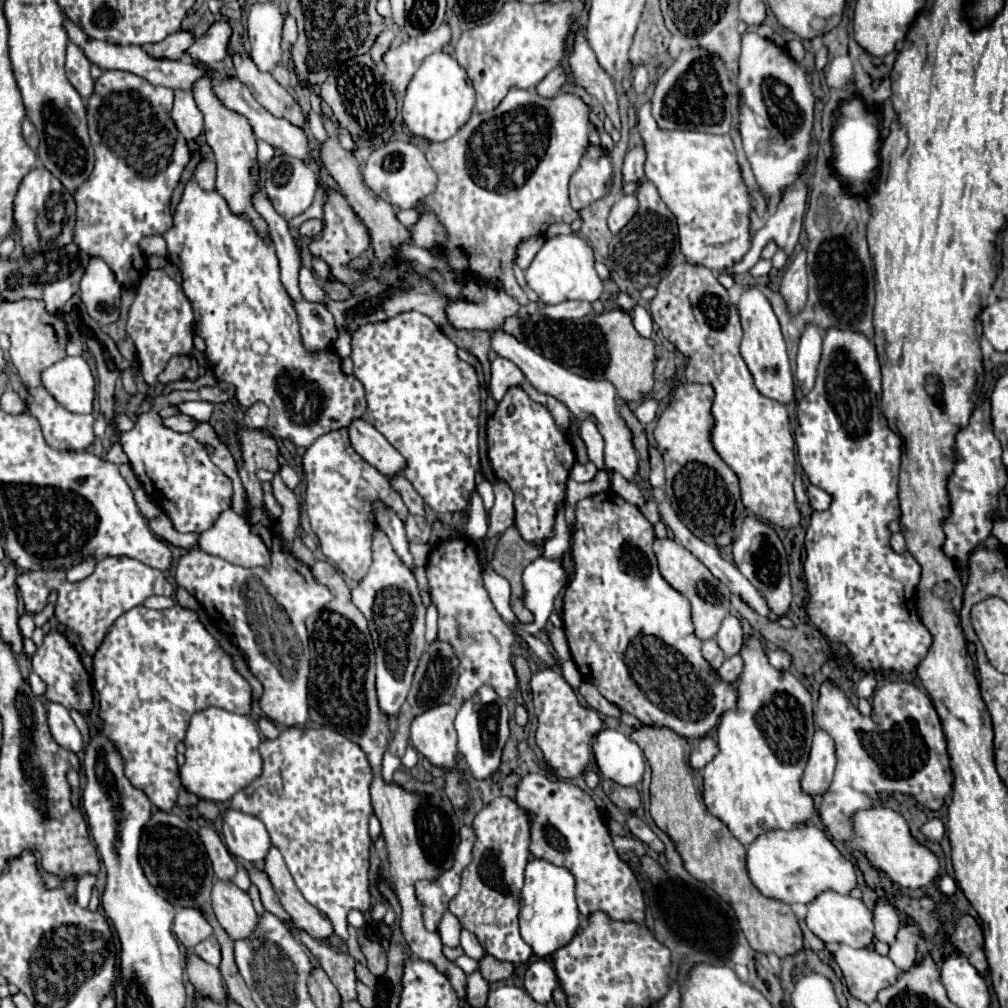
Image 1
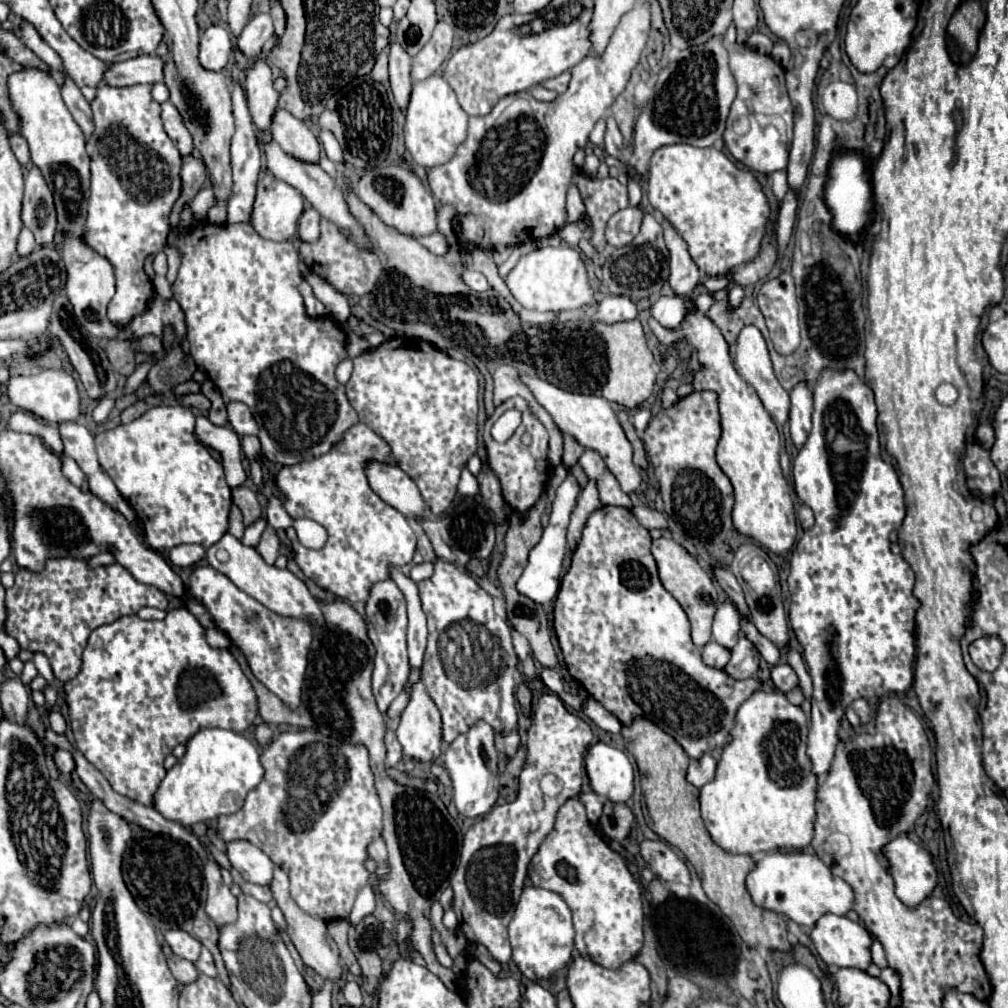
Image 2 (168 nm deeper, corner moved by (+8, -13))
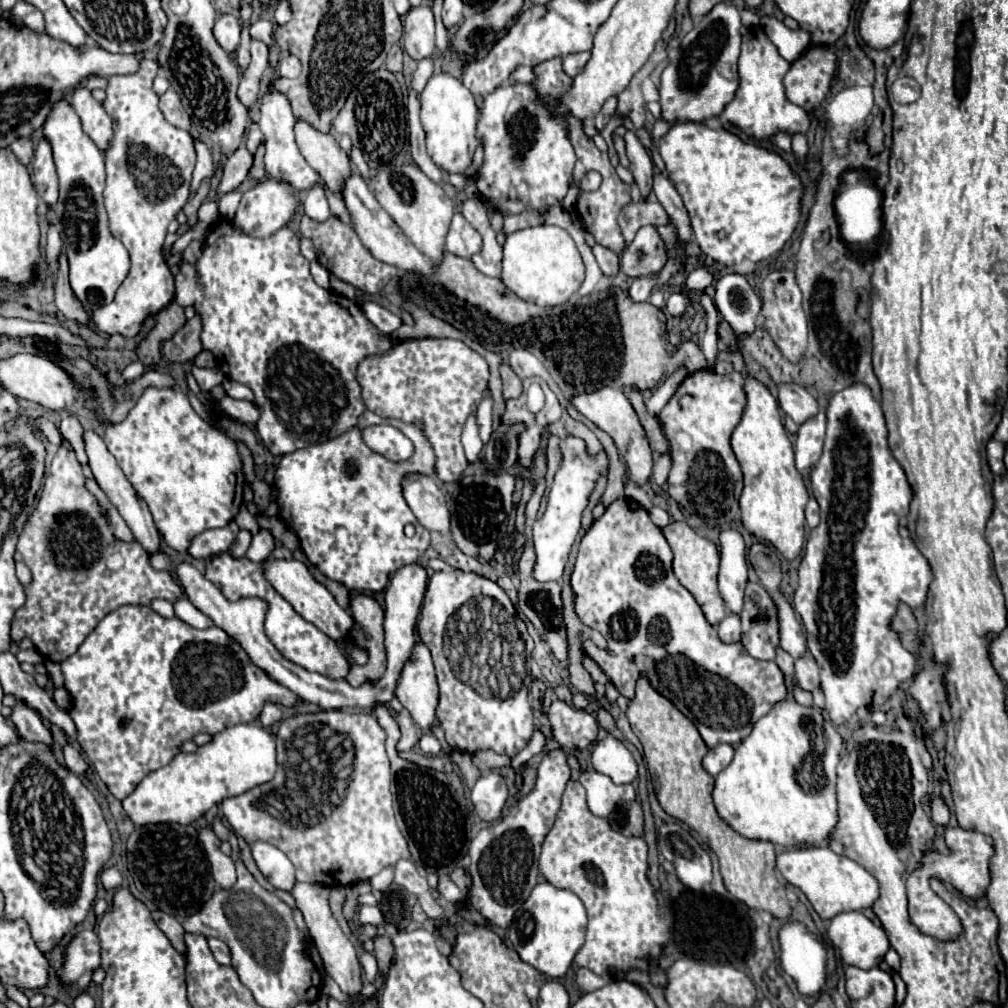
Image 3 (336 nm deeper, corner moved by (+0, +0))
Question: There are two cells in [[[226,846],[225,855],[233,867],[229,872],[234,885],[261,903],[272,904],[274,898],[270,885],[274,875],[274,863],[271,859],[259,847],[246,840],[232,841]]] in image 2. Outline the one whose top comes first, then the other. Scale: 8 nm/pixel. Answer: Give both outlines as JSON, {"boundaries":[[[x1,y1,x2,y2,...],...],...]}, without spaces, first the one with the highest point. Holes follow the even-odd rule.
{"boundaries":[[[246,840,226,844,228,861,248,883,270,887,274,863,255,845]],[[232,868,229,872,231,874,231,878,234,881,234,885,239,886,243,893,249,894,249,896,253,896,261,903,273,903,274,898,272,896,270,887,267,887,266,885,262,886,248,883,245,879,242,878,242,875,238,873,239,871,235,870,235,868]]]}

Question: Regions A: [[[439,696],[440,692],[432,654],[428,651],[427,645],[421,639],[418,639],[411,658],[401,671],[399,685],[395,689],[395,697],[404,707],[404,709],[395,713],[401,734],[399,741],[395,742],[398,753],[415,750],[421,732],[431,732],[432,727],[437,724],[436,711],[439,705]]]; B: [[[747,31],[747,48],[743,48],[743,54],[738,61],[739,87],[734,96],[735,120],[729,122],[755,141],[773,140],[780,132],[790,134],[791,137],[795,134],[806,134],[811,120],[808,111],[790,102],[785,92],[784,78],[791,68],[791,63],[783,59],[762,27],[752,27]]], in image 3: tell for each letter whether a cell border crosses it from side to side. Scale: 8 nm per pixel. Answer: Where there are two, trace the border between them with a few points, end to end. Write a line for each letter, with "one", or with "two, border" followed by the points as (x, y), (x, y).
A: two, border (404, 709), (412, 720), (421, 731)
B: one

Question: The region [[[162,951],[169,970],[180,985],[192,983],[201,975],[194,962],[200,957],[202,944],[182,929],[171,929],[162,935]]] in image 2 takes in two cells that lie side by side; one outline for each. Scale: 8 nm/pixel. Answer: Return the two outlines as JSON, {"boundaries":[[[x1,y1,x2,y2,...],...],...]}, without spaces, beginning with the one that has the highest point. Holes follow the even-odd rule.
{"boundaries":[[[171,929,162,935,162,941,170,945,175,955,192,962,200,957,202,944,182,929]],[[161,941,161,944,162,951,166,955,169,970,171,970,175,980,177,980,182,986,196,981,198,976,201,974,200,972,197,972,194,962,175,955,173,950,170,949,170,945,168,943]]]}

